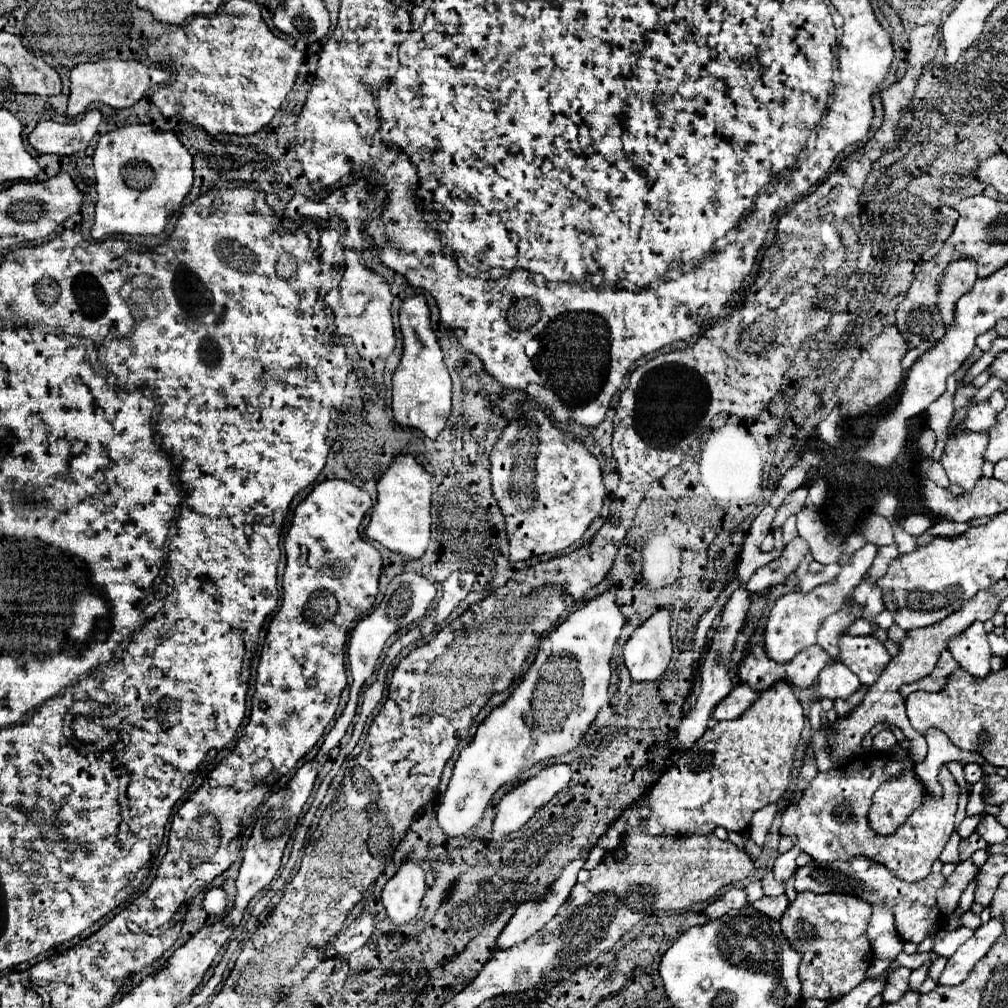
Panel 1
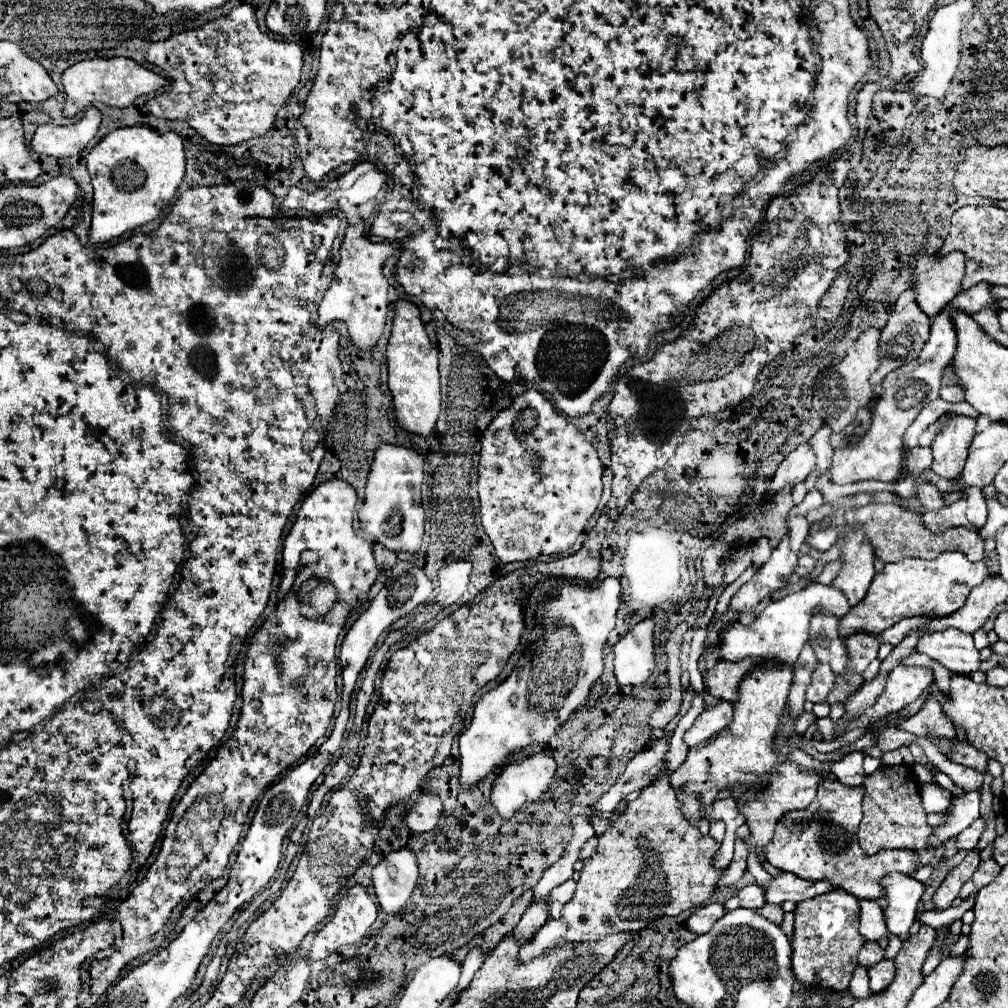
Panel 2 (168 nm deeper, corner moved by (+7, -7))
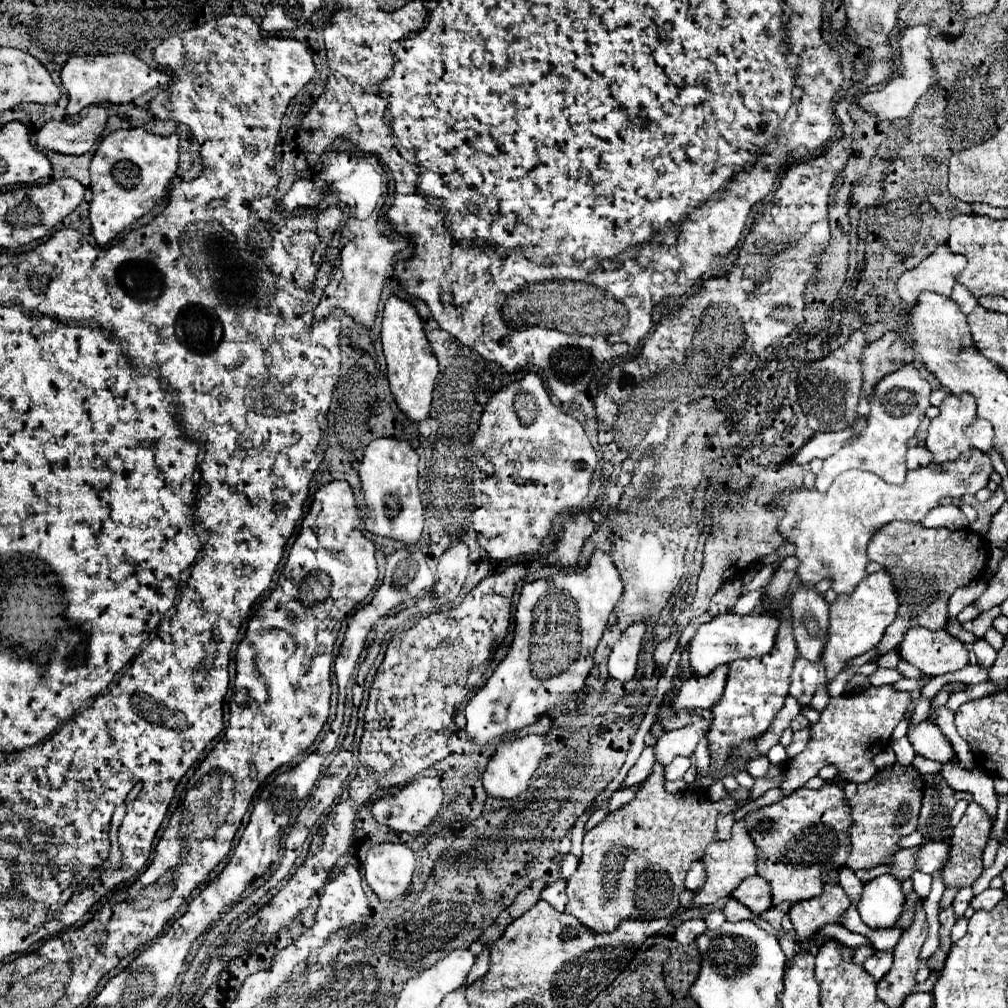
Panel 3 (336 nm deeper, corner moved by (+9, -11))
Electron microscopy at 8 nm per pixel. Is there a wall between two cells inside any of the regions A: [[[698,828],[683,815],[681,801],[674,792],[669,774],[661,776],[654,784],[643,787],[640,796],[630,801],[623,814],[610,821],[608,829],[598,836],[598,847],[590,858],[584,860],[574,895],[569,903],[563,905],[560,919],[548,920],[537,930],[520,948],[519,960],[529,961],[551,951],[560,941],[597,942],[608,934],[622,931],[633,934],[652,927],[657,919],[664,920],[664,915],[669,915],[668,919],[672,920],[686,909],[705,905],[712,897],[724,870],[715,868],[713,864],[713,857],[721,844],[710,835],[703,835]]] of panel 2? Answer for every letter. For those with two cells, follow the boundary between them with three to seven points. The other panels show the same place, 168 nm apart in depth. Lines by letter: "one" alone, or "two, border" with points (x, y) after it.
A: one

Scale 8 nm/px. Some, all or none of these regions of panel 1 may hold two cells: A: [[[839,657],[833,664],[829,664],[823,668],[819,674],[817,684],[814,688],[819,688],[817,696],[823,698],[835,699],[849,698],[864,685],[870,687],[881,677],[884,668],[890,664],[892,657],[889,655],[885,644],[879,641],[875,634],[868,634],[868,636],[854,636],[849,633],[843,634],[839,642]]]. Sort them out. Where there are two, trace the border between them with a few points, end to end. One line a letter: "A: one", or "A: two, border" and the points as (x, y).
A: two, border (837, 660), (841, 661), (858, 678), (861, 685)

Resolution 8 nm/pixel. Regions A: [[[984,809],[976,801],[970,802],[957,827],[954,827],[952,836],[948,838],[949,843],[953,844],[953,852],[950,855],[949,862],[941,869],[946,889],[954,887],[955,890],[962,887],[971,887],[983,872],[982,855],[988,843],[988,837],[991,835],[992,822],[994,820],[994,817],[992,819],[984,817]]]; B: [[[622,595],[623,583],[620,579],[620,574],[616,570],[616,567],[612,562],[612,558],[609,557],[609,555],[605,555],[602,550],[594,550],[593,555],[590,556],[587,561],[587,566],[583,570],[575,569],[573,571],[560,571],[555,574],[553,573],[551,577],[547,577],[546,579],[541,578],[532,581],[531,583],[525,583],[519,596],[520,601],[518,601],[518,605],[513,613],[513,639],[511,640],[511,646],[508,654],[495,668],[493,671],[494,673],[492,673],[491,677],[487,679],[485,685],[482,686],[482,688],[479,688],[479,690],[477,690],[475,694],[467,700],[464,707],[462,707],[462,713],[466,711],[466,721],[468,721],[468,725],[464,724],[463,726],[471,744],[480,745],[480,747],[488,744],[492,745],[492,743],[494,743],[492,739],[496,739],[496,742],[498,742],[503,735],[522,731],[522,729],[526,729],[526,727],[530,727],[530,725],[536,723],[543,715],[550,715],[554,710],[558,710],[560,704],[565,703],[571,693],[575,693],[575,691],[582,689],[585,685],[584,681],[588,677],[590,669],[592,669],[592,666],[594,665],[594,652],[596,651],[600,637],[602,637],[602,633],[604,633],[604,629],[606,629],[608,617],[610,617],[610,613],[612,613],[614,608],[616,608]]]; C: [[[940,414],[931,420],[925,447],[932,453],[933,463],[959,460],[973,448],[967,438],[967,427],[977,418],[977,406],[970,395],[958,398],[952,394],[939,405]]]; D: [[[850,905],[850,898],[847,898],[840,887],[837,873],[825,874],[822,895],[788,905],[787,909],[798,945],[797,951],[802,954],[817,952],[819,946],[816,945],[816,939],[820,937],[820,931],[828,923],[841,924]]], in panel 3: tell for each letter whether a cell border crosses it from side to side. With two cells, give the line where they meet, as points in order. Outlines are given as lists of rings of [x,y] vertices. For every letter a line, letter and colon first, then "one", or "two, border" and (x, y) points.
A: one
B: one
C: one
D: one

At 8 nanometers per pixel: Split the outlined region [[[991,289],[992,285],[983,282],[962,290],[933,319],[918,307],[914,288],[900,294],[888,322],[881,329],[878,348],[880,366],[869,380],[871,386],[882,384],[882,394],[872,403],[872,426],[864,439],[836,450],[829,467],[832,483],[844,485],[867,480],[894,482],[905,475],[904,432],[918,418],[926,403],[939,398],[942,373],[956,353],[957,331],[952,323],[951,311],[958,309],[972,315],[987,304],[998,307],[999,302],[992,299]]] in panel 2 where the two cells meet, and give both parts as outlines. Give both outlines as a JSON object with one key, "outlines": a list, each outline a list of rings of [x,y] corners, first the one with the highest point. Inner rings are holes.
{"outlines":[[[[983,282],[971,289],[962,290],[942,312],[933,317],[929,339],[924,343],[916,359],[891,371],[882,380],[882,394],[872,403],[872,426],[864,439],[858,443],[850,443],[848,447],[836,450],[834,453],[832,465],[829,467],[832,483],[844,485],[867,480],[894,482],[905,475],[904,432],[918,418],[926,403],[939,398],[942,373],[950,365],[956,353],[957,331],[952,323],[951,311],[958,309],[972,315],[987,304],[998,307],[999,302],[992,299],[991,289],[992,285]]],[[[914,288],[907,289],[896,301],[894,308],[889,315],[888,322],[881,329],[879,337],[878,356],[880,357],[880,366],[872,373],[870,377],[871,386],[876,386],[884,380],[884,377],[891,371],[894,371],[905,363],[916,359],[924,343],[929,339],[931,329],[931,317],[928,317],[920,310],[916,303],[916,291]]]]}

